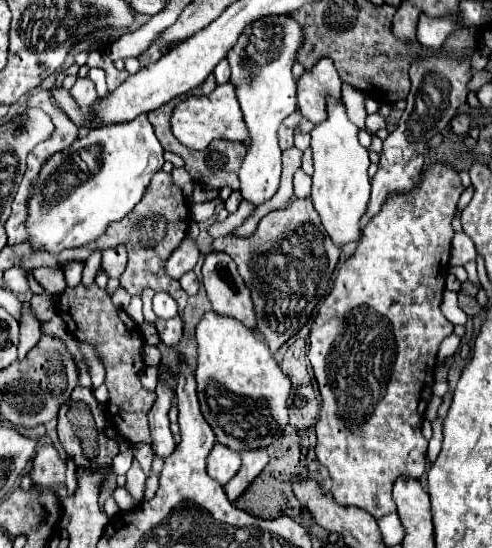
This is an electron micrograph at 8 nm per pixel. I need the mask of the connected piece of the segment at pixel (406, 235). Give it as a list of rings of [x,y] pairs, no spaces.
[[[432,164],[428,166],[428,170],[422,174],[420,184],[406,196],[398,196],[398,198],[390,198],[384,208],[366,224],[366,228],[362,230],[362,238],[360,244],[356,248],[356,252],[352,256],[348,256],[334,278],[334,286],[330,290],[330,294],[322,300],[312,328],[310,328],[310,364],[314,368],[314,376],[318,380],[318,388],[320,388],[320,396],[322,396],[322,408],[318,414],[318,422],[316,422],[316,436],[318,436],[318,444],[316,444],[316,458],[320,460],[322,466],[328,468],[330,472],[330,480],[332,480],[332,496],[336,498],[338,504],[348,504],[348,506],[358,506],[368,510],[376,520],[380,520],[384,514],[392,514],[396,512],[396,504],[392,500],[392,484],[398,476],[412,476],[412,478],[420,478],[426,466],[426,446],[428,440],[422,436],[422,422],[424,422],[424,410],[426,404],[432,396],[432,384],[434,384],[434,366],[436,366],[436,358],[438,358],[438,348],[440,342],[450,336],[454,332],[454,324],[448,322],[444,318],[444,314],[440,312],[440,302],[442,302],[442,292],[444,292],[444,278],[446,278],[446,268],[448,268],[448,260],[450,260],[450,242],[454,236],[454,228],[452,228],[452,220],[454,220],[454,212],[456,212],[456,204],[460,194],[464,192],[462,184],[460,184],[460,176],[446,166],[440,164]]]

